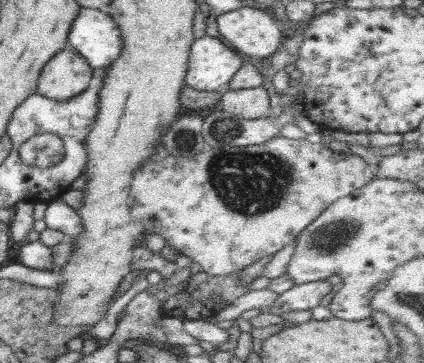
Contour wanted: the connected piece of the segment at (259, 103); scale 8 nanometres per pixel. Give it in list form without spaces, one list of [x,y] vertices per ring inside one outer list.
[[[263,87],[234,90],[222,90],[219,110],[244,119],[265,118],[271,115],[270,100]]]

